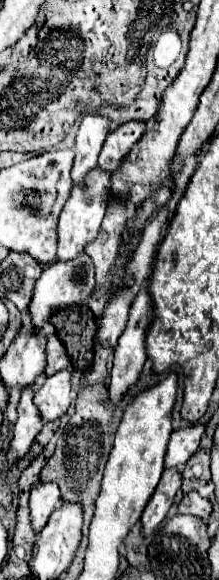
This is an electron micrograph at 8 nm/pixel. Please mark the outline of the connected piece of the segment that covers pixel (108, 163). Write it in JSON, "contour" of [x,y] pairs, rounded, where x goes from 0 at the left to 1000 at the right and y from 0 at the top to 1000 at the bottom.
{"contour":[[[584,209],[566,216],[548,216],[539,222],[502,226],[484,236],[484,247],[466,253],[447,284],[475,295],[521,295],[521,288],[539,288],[539,281],[557,281],[575,264],[603,260],[612,247],[630,247],[630,240],[648,240],[658,229],[667,229],[658,209]]]}

